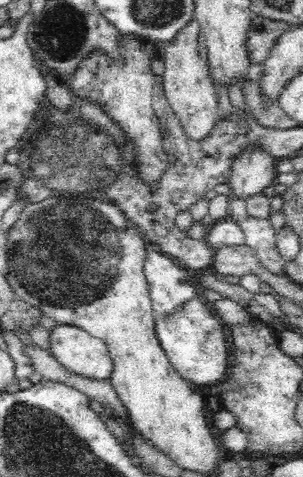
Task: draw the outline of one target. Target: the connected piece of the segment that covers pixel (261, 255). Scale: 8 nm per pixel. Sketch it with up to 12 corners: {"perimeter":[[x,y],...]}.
{"perimeter":[[248,216],[236,221],[245,244],[265,269],[283,273],[285,259],[276,248],[270,220]]}

